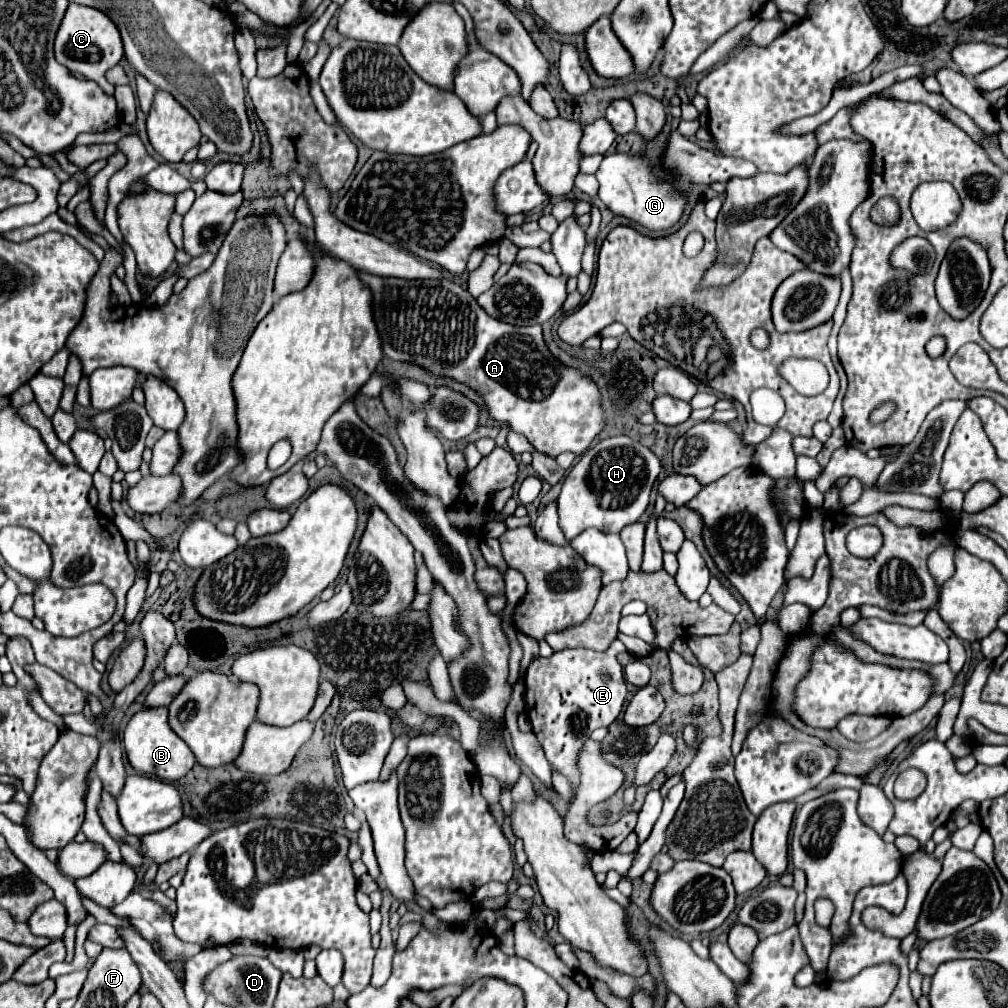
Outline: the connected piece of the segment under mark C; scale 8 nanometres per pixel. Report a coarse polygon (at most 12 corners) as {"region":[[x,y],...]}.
{"region":[[70,4],[54,54],[108,90],[104,72],[122,60],[116,24]]}

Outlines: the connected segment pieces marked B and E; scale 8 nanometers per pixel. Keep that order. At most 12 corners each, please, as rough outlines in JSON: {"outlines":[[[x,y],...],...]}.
{"outlines":[[[142,708],[126,724],[136,772],[180,780],[194,754],[170,730],[168,708]],[[626,648],[562,650],[526,670],[526,716],[574,786],[576,756],[628,690]]]}

